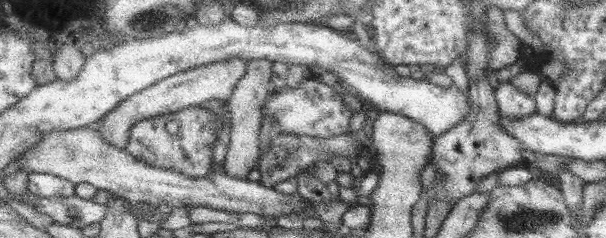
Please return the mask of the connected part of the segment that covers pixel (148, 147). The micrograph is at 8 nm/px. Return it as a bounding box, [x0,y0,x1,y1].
[125,108,218,177]

